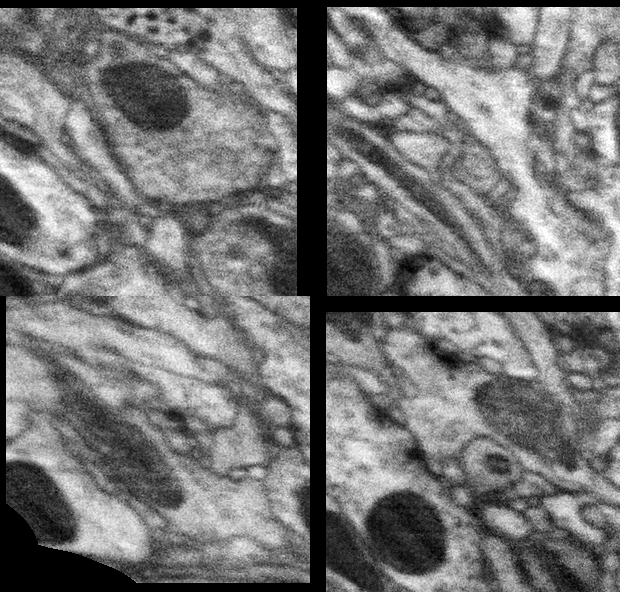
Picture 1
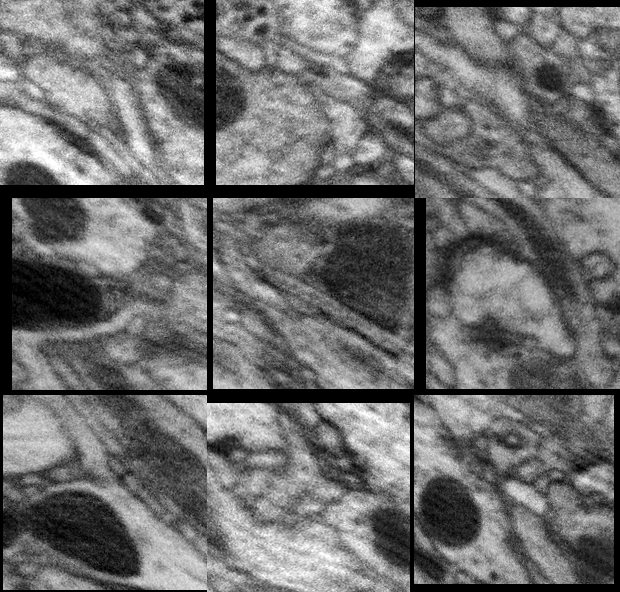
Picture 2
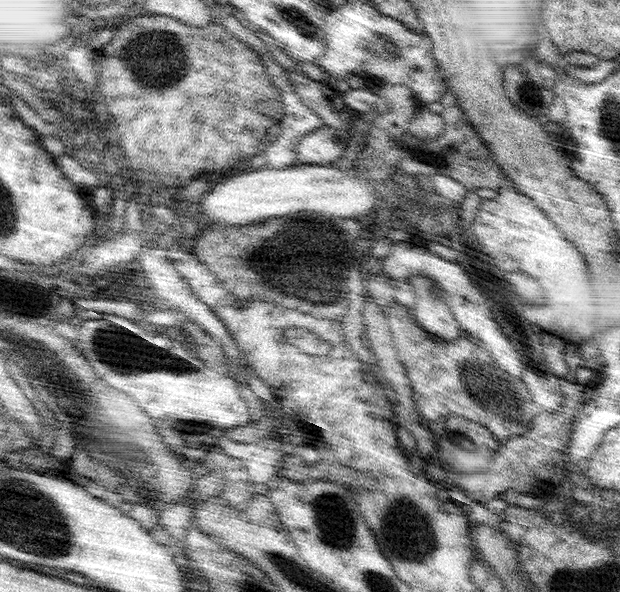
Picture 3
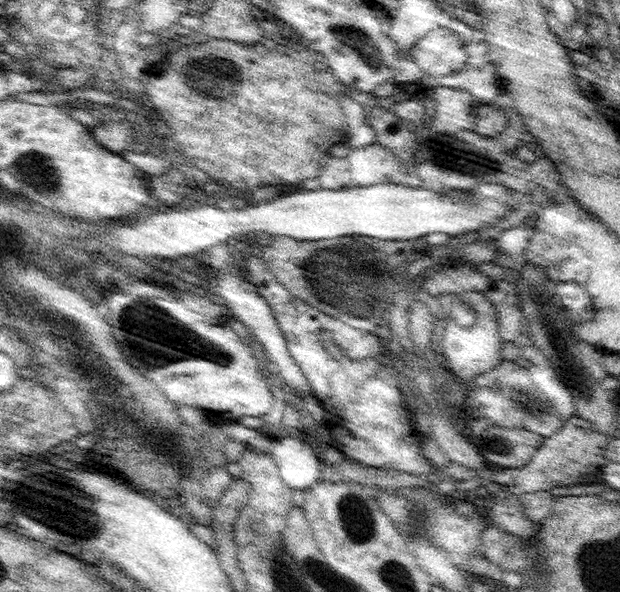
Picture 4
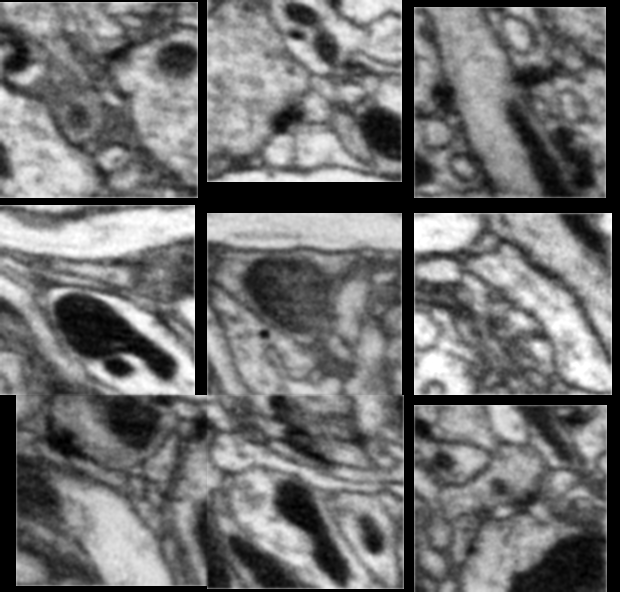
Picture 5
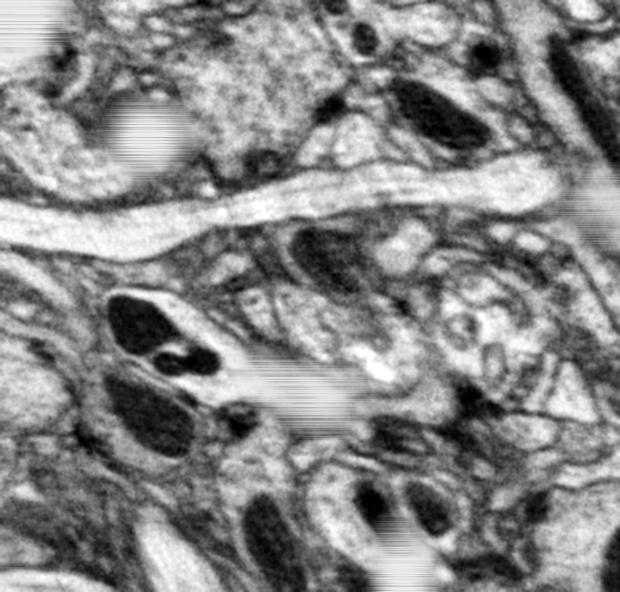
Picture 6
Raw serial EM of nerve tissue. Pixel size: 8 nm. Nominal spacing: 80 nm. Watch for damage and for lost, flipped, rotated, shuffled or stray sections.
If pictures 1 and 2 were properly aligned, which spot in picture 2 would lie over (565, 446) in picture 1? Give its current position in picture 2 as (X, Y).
(576, 417)

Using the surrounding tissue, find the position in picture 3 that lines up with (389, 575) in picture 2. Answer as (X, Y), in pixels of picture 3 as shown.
(322, 564)

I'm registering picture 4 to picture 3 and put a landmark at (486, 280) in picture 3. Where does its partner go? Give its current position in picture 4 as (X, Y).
(531, 296)

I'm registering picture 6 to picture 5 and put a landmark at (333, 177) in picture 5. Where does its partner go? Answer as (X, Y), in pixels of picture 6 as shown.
(372, 166)

